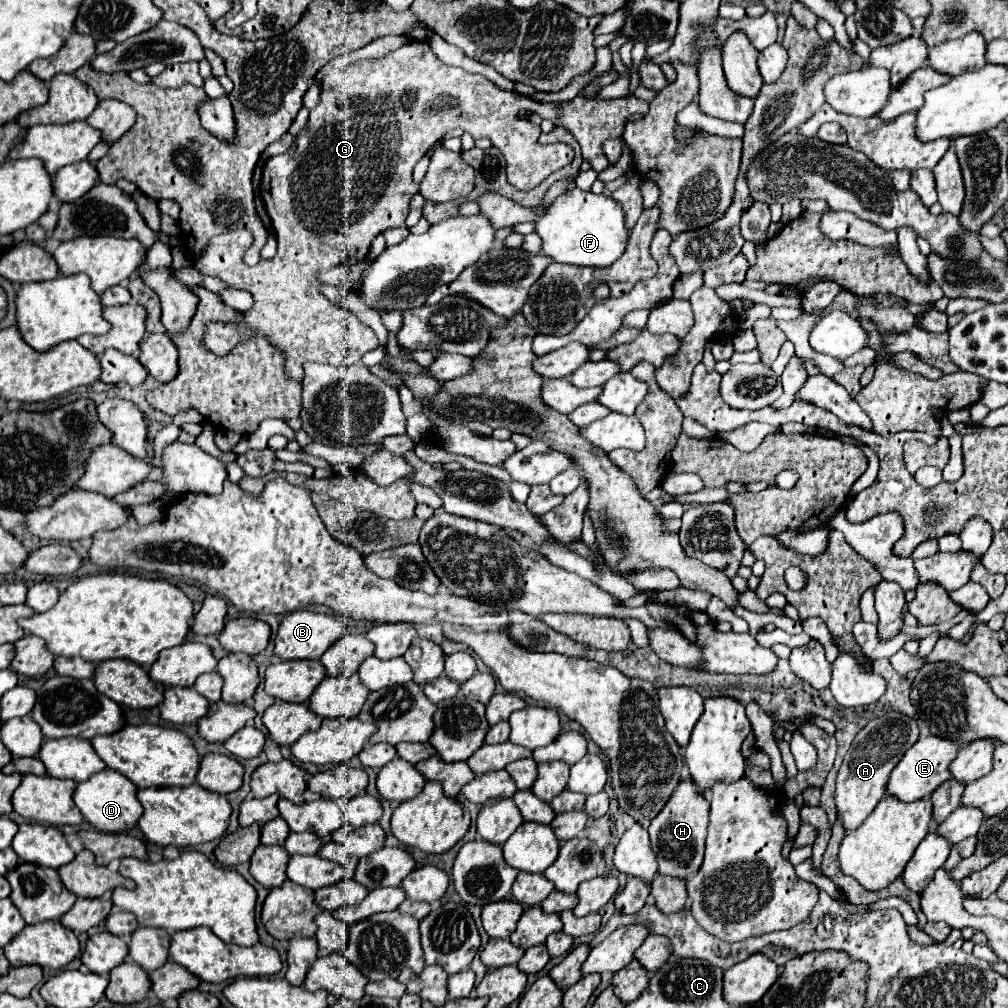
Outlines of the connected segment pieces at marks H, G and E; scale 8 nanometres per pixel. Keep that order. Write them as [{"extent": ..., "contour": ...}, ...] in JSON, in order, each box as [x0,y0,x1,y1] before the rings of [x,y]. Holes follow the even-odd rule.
[{"extent":[649,778,709,880],"contour":[[[691,778],[683,780],[673,792],[671,800],[653,818],[649,826],[649,836],[651,836],[653,852],[659,860],[661,876],[671,876],[671,878],[681,878],[681,880],[695,876],[695,872],[701,868],[703,854],[705,854],[707,822],[709,822],[709,802],[705,800],[701,792],[697,792]]]},{"extent":[193,42,649,383],"contour":[[[425,42],[405,44],[403,48],[387,54],[381,60],[361,60],[341,72],[335,72],[333,76],[327,76],[321,82],[321,102],[311,110],[307,126],[299,132],[295,152],[287,150],[281,156],[269,158],[263,170],[261,198],[265,202],[273,230],[279,240],[279,250],[275,258],[261,260],[255,266],[243,264],[243,255],[254,241],[252,234],[245,229],[228,231],[221,236],[211,238],[209,246],[201,250],[197,258],[193,258],[193,266],[197,272],[203,272],[207,276],[217,276],[229,288],[247,290],[255,300],[251,310],[243,312],[237,324],[207,322],[203,346],[217,356],[225,356],[225,352],[231,352],[231,348],[235,348],[239,342],[245,342],[253,336],[263,336],[283,356],[287,356],[285,374],[291,380],[300,383],[304,377],[302,365],[307,360],[325,362],[333,366],[353,364],[361,360],[365,352],[375,350],[379,346],[375,332],[365,324],[361,324],[359,318],[355,318],[355,314],[341,310],[325,296],[321,296],[319,294],[321,282],[315,278],[315,274],[319,270],[335,268],[339,264],[351,266],[363,260],[367,256],[373,238],[379,232],[405,224],[405,218],[409,214],[409,202],[419,192],[419,186],[413,182],[414,166],[449,130],[461,128],[471,134],[475,140],[481,138],[495,140],[495,148],[499,148],[507,160],[509,184],[513,184],[519,190],[531,190],[539,186],[549,174],[567,166],[573,160],[573,150],[567,144],[547,144],[547,146],[537,144],[541,130],[531,120],[517,118],[521,108],[529,112],[537,112],[543,118],[557,118],[555,122],[569,126],[569,132],[575,136],[575,140],[583,150],[583,160],[587,160],[597,174],[609,168],[609,160],[605,158],[601,144],[605,140],[621,138],[625,124],[633,114],[647,116],[649,112],[649,104],[635,96],[627,96],[619,100],[597,100],[597,98],[577,96],[569,104],[539,104],[533,98],[515,92],[505,92],[493,86],[495,84],[489,82],[485,76],[469,74],[463,68],[445,66],[443,62],[437,60],[429,44]],[[347,120],[375,120],[375,124],[379,124],[379,120],[387,120],[391,128],[335,128],[335,124],[347,124]]]},{"extent":[887,736,959,802],"contour":[[[939,736],[919,738],[917,744],[911,746],[903,754],[899,764],[891,772],[889,782],[887,782],[887,794],[897,800],[903,800],[903,802],[915,802],[915,800],[927,798],[935,788],[939,788],[947,778],[951,778],[949,764],[957,756],[957,750],[959,750],[959,746],[955,742],[939,738]]]}]

